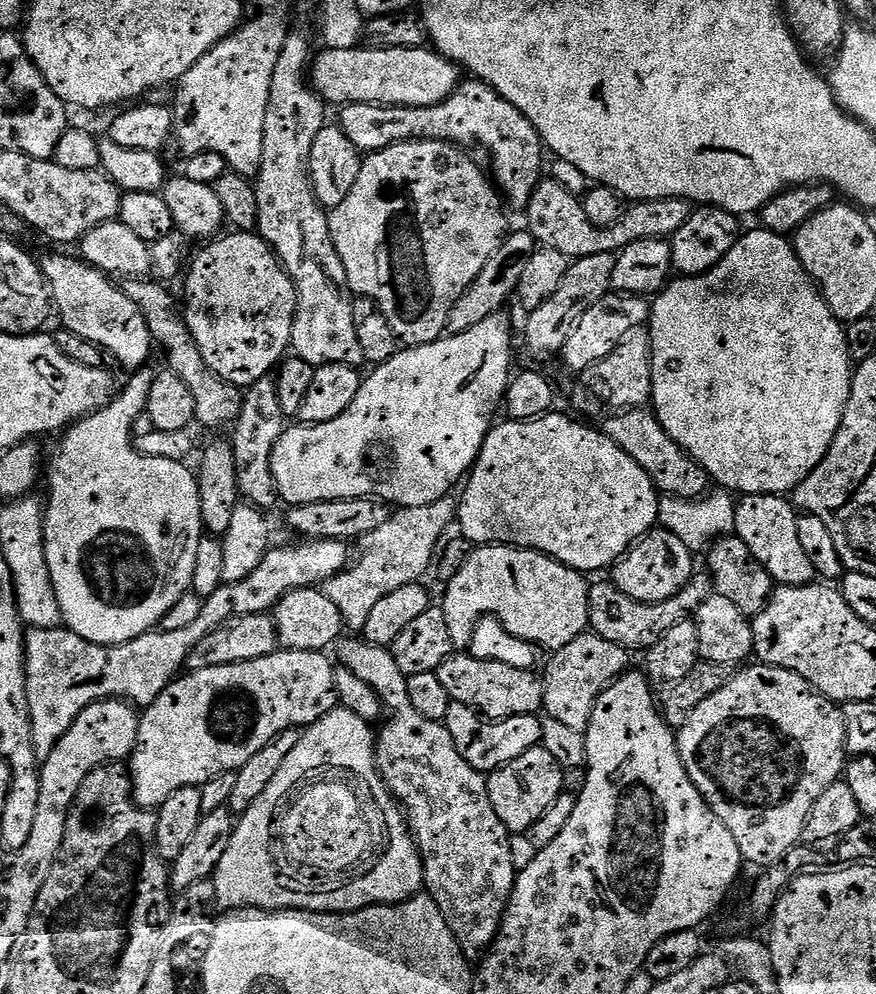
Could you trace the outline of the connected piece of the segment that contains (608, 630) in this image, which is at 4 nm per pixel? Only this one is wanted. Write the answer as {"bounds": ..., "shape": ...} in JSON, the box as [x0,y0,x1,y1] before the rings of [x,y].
{"bounds":[588,570,714,654],"shape":[[[704,570],[697,571],[688,584],[682,586],[678,594],[674,594],[674,598],[666,598],[662,602],[638,602],[630,598],[630,594],[623,592],[619,586],[613,584],[611,579],[604,578],[601,584],[593,583],[588,589],[588,623],[591,631],[598,633],[602,638],[610,638],[610,642],[618,642],[618,646],[627,648],[629,653],[644,654],[650,646],[654,646],[654,642],[658,642],[658,638],[662,638],[662,634],[666,634],[666,630],[670,630],[678,622],[693,619],[697,610],[702,606],[702,602],[706,602],[706,598],[712,595],[714,595],[712,578]]]}

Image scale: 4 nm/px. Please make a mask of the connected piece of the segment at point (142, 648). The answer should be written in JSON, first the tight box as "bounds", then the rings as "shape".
{"bounds":[26,540,350,762],"shape":[[[308,540],[300,543],[304,544],[296,544],[293,548],[279,548],[279,546],[269,548],[266,558],[262,558],[254,574],[242,578],[242,582],[224,583],[221,588],[214,590],[214,594],[204,600],[202,614],[198,614],[198,622],[194,622],[186,630],[170,630],[169,632],[153,630],[125,644],[109,646],[90,642],[71,632],[67,626],[52,629],[29,627],[26,632],[28,709],[32,719],[32,745],[36,751],[37,761],[42,762],[50,758],[50,750],[58,746],[62,734],[66,734],[66,730],[74,726],[78,714],[82,714],[86,706],[90,706],[96,700],[113,698],[123,698],[136,706],[154,703],[158,694],[162,694],[162,690],[166,690],[166,686],[181,675],[194,646],[198,646],[198,642],[202,642],[206,634],[216,629],[217,624],[222,623],[223,620],[229,620],[231,616],[249,616],[259,612],[271,613],[276,603],[293,588],[315,588],[323,585],[324,581],[343,572],[350,563],[349,545],[345,541]]]}

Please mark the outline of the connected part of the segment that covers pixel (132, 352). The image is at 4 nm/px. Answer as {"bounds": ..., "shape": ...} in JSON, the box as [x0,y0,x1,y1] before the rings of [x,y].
{"bounds":[42,256,154,370],"shape":[[[48,256],[42,260],[44,279],[48,281],[52,303],[58,316],[60,312],[60,320],[64,323],[61,325],[67,331],[105,348],[117,365],[120,363],[122,367],[128,368],[127,370],[139,370],[145,367],[152,356],[154,341],[150,334],[150,326],[146,326],[146,318],[142,318],[142,310],[134,306],[134,302],[125,294],[123,287],[116,285],[115,288],[111,284],[113,281],[99,268],[94,268],[91,264],[84,263],[83,259],[73,256]]]}

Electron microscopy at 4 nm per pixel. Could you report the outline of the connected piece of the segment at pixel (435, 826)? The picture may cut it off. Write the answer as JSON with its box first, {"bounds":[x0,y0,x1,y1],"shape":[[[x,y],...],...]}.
{"bounds":[339,639,517,953],"shape":[[[341,639],[339,663],[349,668],[358,678],[362,678],[380,695],[381,705],[392,711],[392,720],[383,721],[384,729],[379,729],[376,742],[375,760],[378,763],[384,782],[397,801],[406,809],[406,819],[415,843],[424,862],[424,888],[427,895],[436,901],[440,913],[447,918],[452,932],[460,941],[465,953],[483,953],[492,947],[504,917],[510,894],[516,885],[517,866],[512,853],[512,836],[508,828],[498,818],[488,793],[485,773],[479,772],[454,746],[450,730],[438,720],[427,720],[414,710],[408,693],[408,677],[398,668],[385,645],[372,644],[369,640]]]}

